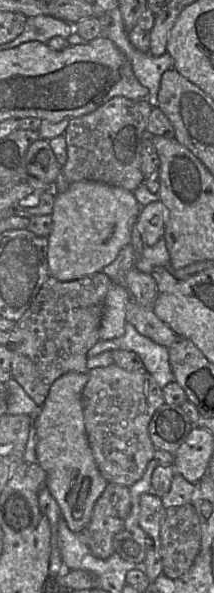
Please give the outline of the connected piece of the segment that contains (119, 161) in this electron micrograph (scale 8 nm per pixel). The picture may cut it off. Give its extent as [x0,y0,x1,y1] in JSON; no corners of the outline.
[53,96,152,194]

